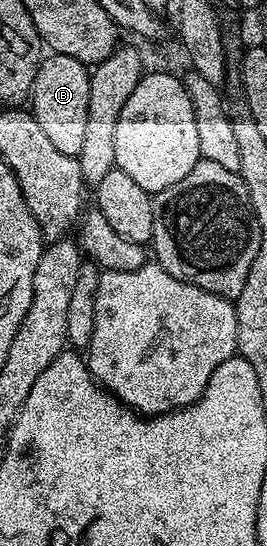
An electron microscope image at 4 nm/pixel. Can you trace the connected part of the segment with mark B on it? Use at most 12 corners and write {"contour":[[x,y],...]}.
{"contour":[[50,54],[28,101],[40,130],[78,156],[91,69]]}

